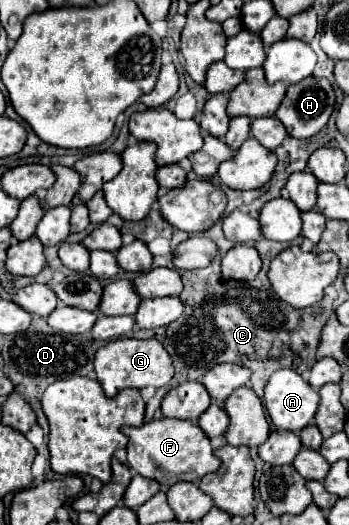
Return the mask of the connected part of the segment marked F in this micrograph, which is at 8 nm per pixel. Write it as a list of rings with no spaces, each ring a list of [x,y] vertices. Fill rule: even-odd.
[[[158,419],[140,427],[124,427],[122,431],[128,435],[128,467],[142,477],[158,481],[162,487],[170,487],[178,481],[198,481],[220,467],[220,459],[212,453],[210,439],[194,421]]]

